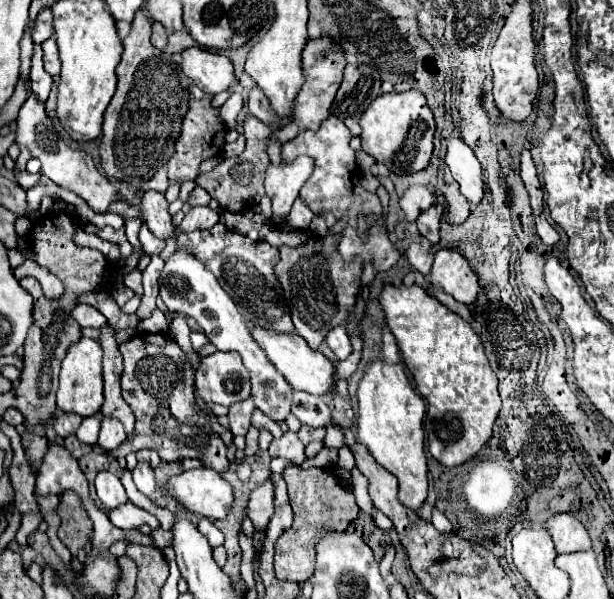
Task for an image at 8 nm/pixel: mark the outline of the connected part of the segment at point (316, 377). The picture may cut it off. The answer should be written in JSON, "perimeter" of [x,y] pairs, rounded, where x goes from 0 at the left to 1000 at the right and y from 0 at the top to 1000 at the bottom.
{"perimeter":[[[414,546],[407,553],[417,573],[430,583],[433,596],[443,603],[443,609],[466,629],[466,636],[476,646],[508,659],[531,659],[544,653],[544,619],[547,619],[544,606],[531,599],[521,586],[505,583],[502,573],[485,556],[450,556],[450,553],[423,549],[423,546]]]}

